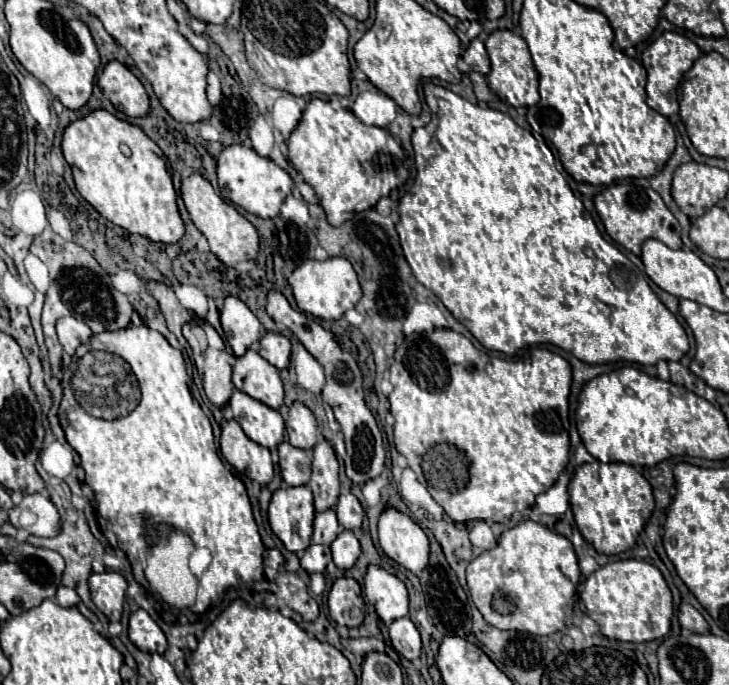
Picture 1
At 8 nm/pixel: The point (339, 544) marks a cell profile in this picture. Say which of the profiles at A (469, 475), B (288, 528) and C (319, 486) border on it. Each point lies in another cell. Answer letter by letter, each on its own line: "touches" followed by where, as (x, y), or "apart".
A: apart
B: apart
C: apart

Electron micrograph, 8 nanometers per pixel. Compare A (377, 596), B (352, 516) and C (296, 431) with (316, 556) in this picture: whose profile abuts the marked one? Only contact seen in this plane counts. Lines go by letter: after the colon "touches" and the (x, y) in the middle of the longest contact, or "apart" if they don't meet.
A: apart
B: apart
C: apart

